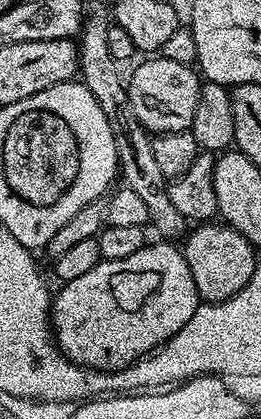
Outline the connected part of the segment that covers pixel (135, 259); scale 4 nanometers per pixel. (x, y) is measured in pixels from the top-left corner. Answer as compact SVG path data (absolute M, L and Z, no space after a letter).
M148 243L129 259L100 260L93 271L62 282L51 303L51 331L59 350L84 369L114 371L154 353L199 306L199 292L189 275L189 263L174 244Z

